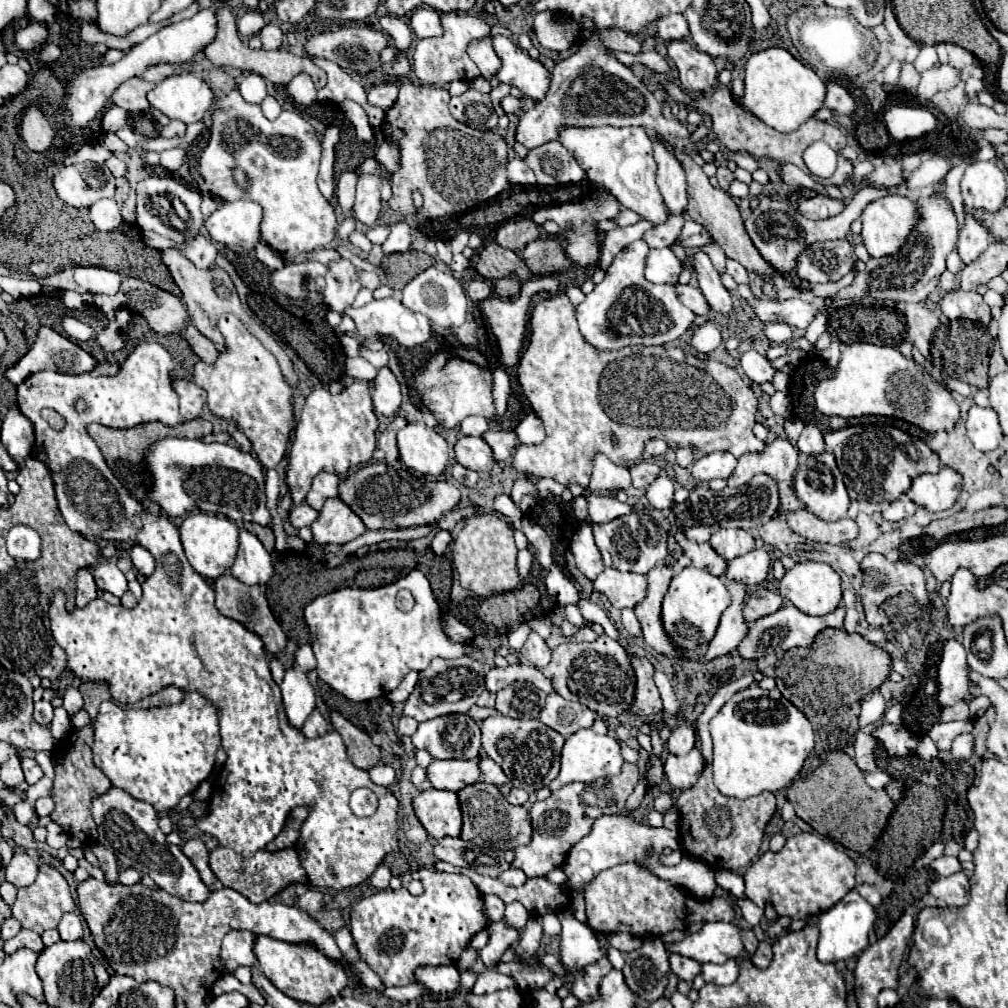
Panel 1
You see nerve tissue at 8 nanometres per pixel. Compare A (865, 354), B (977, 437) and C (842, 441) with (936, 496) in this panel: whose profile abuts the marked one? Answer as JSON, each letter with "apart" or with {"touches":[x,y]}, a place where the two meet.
{"A":"apart","B":"apart","C":{"touches":[918,477]}}

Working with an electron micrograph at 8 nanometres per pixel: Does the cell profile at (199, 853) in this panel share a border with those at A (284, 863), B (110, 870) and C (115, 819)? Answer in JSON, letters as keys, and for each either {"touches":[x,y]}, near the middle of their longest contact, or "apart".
{"A":{"touches":[210,866]},"B":"apart","C":{"touches":[194,866]}}

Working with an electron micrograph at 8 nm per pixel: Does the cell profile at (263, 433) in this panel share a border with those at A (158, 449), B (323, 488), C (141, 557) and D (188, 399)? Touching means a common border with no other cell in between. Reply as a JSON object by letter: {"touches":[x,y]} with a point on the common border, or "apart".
{"A":{"touches":[258,460]},"B":"apart","C":"apart","D":{"touches":[202,388]}}

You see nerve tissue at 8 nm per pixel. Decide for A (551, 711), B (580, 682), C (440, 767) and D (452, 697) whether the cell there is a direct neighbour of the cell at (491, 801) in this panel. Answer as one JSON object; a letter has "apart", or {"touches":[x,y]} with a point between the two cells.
{"A":"apart","B":"apart","C":{"touches":[469,784]},"D":"apart"}

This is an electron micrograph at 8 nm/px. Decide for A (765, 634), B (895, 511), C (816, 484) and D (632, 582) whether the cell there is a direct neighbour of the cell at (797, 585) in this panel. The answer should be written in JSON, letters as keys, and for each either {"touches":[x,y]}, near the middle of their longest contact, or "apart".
{"A":{"touches":[811,614]},"B":"apart","C":"apart","D":"apart"}

